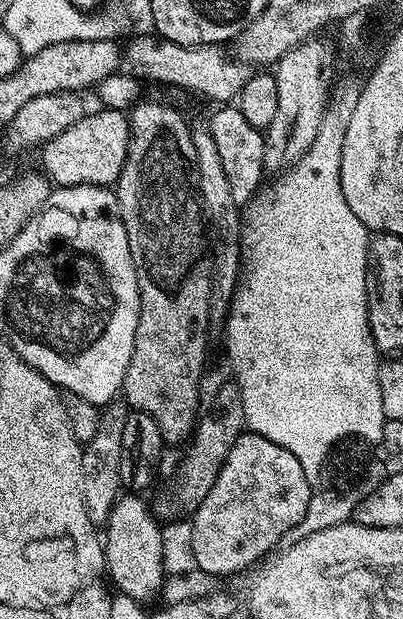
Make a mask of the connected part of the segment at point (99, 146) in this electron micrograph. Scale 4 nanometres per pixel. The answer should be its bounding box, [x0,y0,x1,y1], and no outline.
[44,110,131,187]

